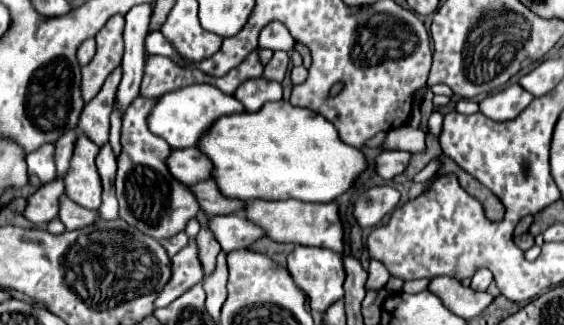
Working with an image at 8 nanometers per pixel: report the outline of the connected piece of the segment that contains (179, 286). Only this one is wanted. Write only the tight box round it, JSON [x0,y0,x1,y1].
[156,238,204,308]

